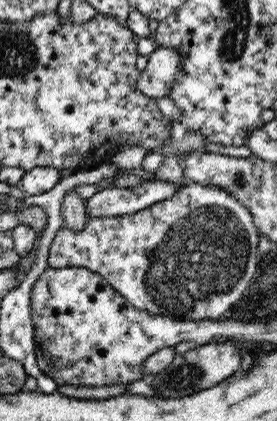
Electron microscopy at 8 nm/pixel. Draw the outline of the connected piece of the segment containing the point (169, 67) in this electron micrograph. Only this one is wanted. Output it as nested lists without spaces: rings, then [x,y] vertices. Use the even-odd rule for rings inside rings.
[[[155,48],[147,56],[147,66],[140,73],[136,90],[145,97],[165,97],[181,73],[179,55],[171,48]]]

